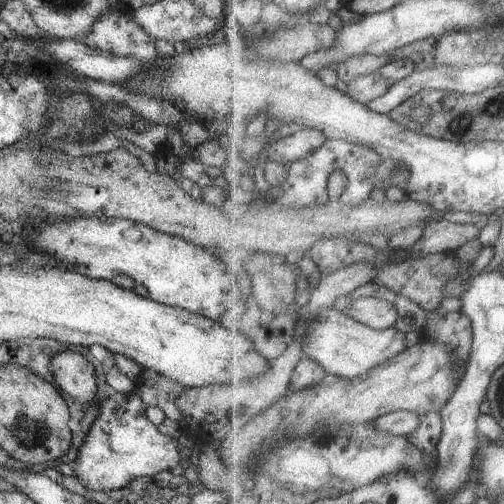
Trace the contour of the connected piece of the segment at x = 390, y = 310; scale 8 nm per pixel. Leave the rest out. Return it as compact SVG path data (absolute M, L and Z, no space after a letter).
M362 297L353 300L346 313L360 323L375 329L394 327L399 319L398 307L393 302L378 297Z

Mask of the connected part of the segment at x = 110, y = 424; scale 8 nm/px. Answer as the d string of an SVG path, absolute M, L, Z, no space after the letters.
M115 391L112 396L103 398L100 404L100 414L94 420L90 432L86 435L85 444L79 448L74 462L76 478L88 490L103 490L110 492L118 488L126 488L133 480L140 477L153 477L162 471L171 471L180 462L177 440L162 434L155 424L145 415L143 402L135 393L122 394Z

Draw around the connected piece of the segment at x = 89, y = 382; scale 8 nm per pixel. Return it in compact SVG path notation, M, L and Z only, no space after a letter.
M65 350L56 353L50 359L50 370L52 370L52 376L56 380L56 384L60 386L62 392L68 392L70 396L76 398L80 404L89 404L91 400L94 400L97 394L97 378L93 369L93 365L90 361L82 356L82 353Z

